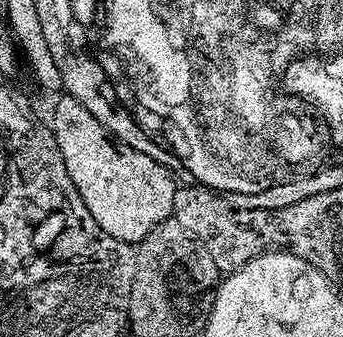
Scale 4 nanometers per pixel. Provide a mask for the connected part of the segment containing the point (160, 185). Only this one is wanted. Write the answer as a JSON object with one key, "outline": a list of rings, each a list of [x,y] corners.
{"outline":[[[64,95],[59,100],[52,117],[51,136],[74,187],[78,187],[78,195],[82,195],[82,203],[86,203],[86,211],[106,235],[139,243],[158,223],[172,217],[177,178],[150,155],[116,140],[78,99]]]}

